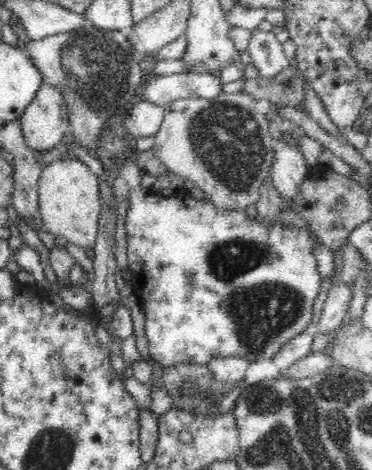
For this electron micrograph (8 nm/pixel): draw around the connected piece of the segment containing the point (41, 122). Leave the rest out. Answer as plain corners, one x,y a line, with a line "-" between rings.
44,80
40,91
32,98
19,121
23,139
29,148
38,153
52,150
56,144
60,143
64,135
70,133
69,112
64,97
56,87
48,85

